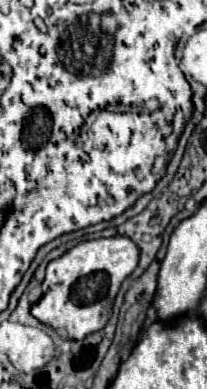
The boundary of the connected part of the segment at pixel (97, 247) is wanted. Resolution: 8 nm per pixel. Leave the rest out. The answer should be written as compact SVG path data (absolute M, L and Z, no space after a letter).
M125 236L79 242L61 258L49 262L43 280L43 298L31 306L31 314L55 330L67 330L71 340L83 340L105 328L119 286L137 268L137 262L139 248Z

